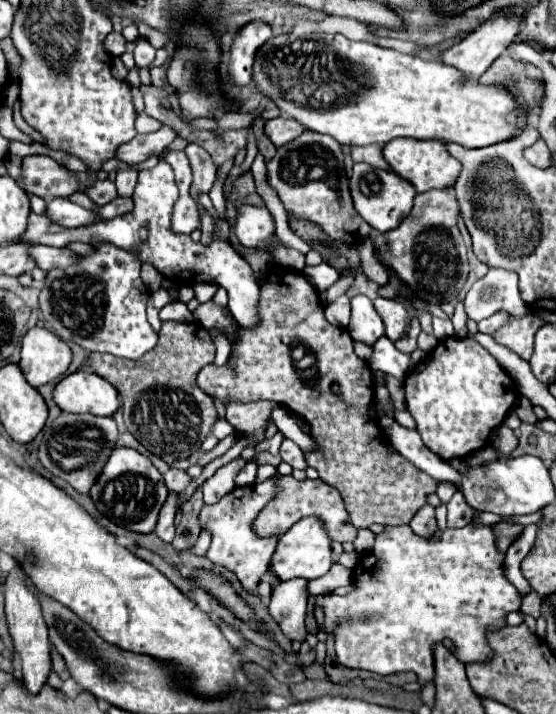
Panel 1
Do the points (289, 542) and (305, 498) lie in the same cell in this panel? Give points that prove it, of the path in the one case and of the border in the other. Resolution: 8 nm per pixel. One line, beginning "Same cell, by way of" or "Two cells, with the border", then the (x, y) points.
Two cells, with the border (279, 536), (286, 533), (300, 519), (316, 516), (324, 522), (328, 535), (333, 539), (333, 542)

